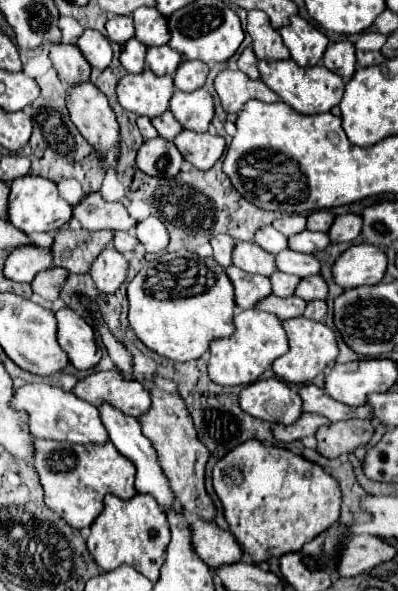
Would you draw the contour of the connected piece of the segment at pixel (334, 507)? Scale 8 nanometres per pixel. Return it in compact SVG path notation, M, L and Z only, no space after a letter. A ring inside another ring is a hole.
M246 440L228 452L212 470L212 486L222 502L228 530L254 564L302 550L306 542L326 532L340 516L340 486L330 474L286 448L268 448L258 440Z

